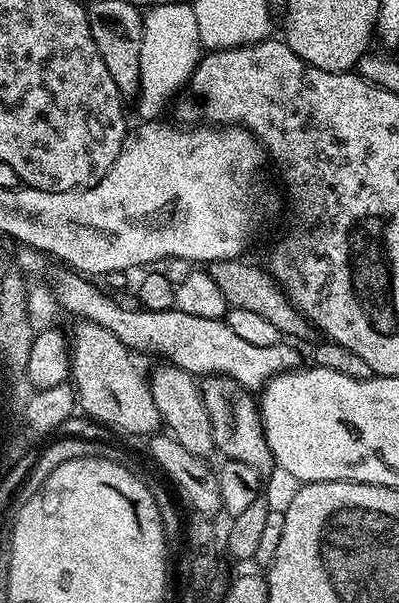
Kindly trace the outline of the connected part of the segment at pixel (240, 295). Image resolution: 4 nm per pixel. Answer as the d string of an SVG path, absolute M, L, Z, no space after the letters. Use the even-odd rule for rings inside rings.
M229 258L228 260L209 263L208 272L212 276L213 282L219 286L227 307L248 308L248 312L256 312L259 316L264 316L264 320L269 320L282 335L290 340L298 340L294 338L306 338L309 334L312 334L312 327L309 320L293 306L290 302L290 297L283 292L282 287L270 275L269 269L262 267L261 270L260 267L253 266L252 263L246 261L242 258Z

